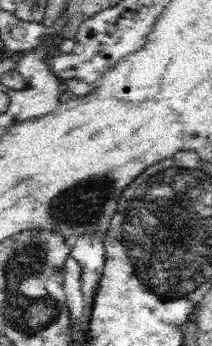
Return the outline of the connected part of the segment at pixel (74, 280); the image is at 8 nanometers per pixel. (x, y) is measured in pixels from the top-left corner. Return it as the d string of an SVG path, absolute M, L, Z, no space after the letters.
M71 255L64 265L63 291L67 298L67 305L71 314L71 324L74 326L82 316L85 307L85 298L81 289L81 266Z

